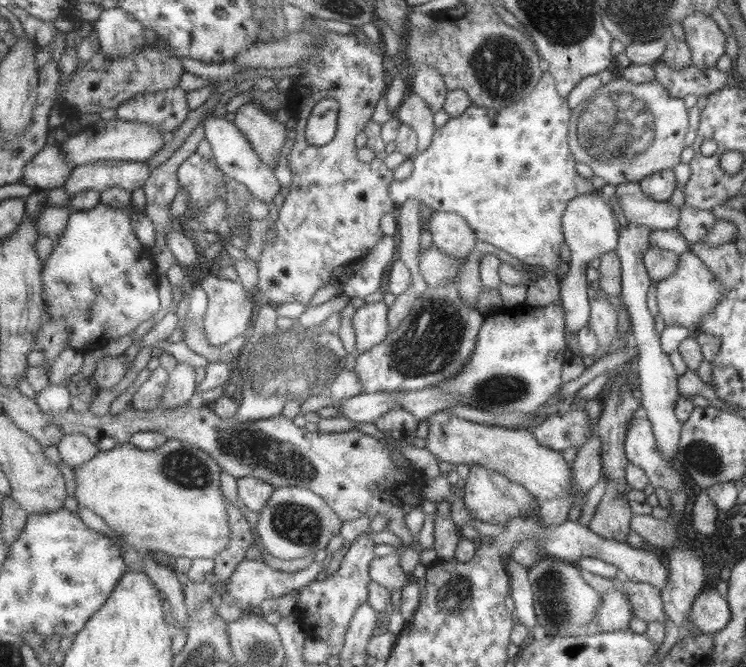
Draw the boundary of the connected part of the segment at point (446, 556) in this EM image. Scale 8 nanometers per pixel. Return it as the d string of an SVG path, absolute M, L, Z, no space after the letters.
M438 514L433 516L433 549L438 560L447 562L453 560L454 550L461 539L459 529L455 526L451 517Z

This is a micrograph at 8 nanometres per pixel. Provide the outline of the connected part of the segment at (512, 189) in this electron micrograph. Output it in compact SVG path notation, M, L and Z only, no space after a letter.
M548 71L542 72L541 78L535 83L533 90L519 102L511 106L504 106L499 110L481 106L468 106L459 116L449 117L441 127L436 128L433 131L432 139L430 140L427 151L424 153L418 153L415 155L414 164L415 169L413 175L409 179L405 179L403 182L394 181L391 183L391 198L394 199L395 204L400 207L407 203L409 200L419 199L419 201L426 203L433 211L441 212L455 212L459 214L461 218L466 220L474 230L474 234L477 236L477 240L493 245L493 247L507 252L511 256L514 256L521 263L529 264L533 266L541 266L545 271L552 272L556 275L560 272L558 267L559 247L564 242L561 218L563 212L567 207L567 204L575 196L585 195L593 193L593 186L591 180L581 178L576 174L575 160L573 154L569 151L567 144L567 125L569 120L571 109L566 105L565 99L559 96L559 93L555 90L554 80Z

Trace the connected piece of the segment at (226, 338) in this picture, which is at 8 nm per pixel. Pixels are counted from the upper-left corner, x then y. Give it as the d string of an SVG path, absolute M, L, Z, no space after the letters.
M206 275L196 283L202 286L209 298L208 312L203 323L208 339L213 346L226 345L237 337L250 333L255 304L249 300L249 296L245 294L246 289L239 280L233 281L215 275Z

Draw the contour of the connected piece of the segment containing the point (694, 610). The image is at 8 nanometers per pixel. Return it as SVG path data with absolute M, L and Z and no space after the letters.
M703 588L691 603L688 620L699 633L712 635L722 630L730 617L725 596L715 588Z

